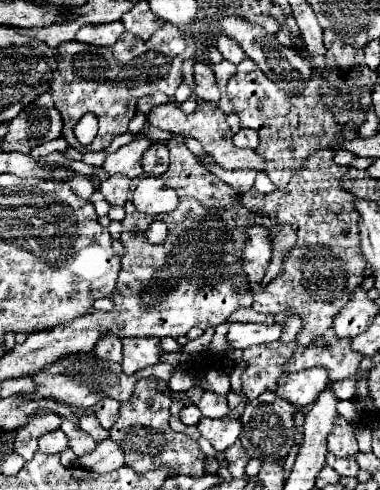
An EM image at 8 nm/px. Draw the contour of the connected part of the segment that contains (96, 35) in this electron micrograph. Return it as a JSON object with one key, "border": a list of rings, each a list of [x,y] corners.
{"border":[[[114,21],[114,23],[102,23],[102,25],[88,25],[88,27],[82,27],[76,35],[76,41],[82,41],[82,43],[90,43],[90,45],[114,45],[116,39],[124,33],[124,27],[120,21]]]}

